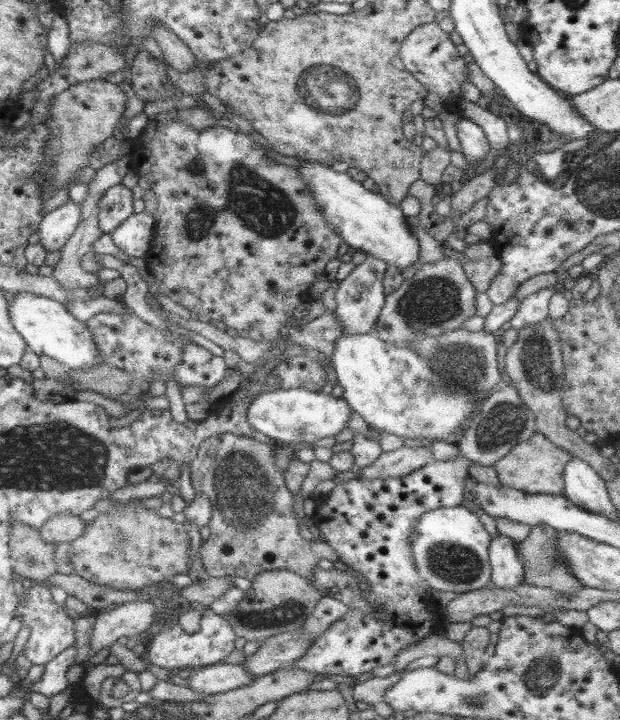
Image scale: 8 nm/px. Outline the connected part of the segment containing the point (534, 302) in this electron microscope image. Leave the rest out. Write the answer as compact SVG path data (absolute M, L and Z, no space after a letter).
M563 285L550 286L550 289L542 289L530 296L526 296L522 301L521 308L514 314L509 322L511 328L520 330L527 324L538 324L544 322L544 319L549 316L550 298L554 294L558 294L563 288Z

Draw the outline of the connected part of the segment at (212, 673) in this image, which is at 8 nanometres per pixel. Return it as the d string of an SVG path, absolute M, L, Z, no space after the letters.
M225 662L195 668L188 678L190 687L197 693L215 695L252 684L257 678L243 666Z

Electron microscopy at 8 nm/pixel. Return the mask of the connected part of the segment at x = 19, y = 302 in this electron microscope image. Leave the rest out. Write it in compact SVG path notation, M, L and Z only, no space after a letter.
M28 292L15 294L10 300L10 316L16 332L26 341L28 350L35 352L39 357L49 356L54 361L64 364L69 370L90 370L98 364L104 364L102 356L97 353L95 340L85 323L72 316L66 306L60 304L59 301L44 296L36 296L36 294L28 294Z

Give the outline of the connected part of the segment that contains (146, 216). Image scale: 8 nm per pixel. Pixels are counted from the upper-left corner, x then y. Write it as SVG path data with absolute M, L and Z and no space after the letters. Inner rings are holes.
M147 211L132 213L110 234L114 243L130 258L140 261L152 246L156 221Z

